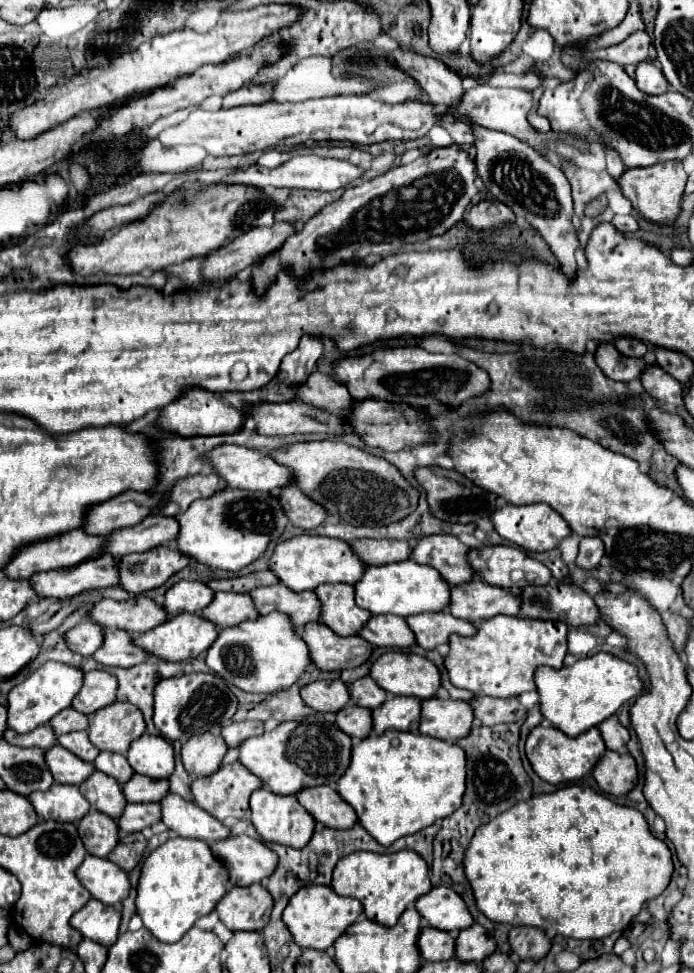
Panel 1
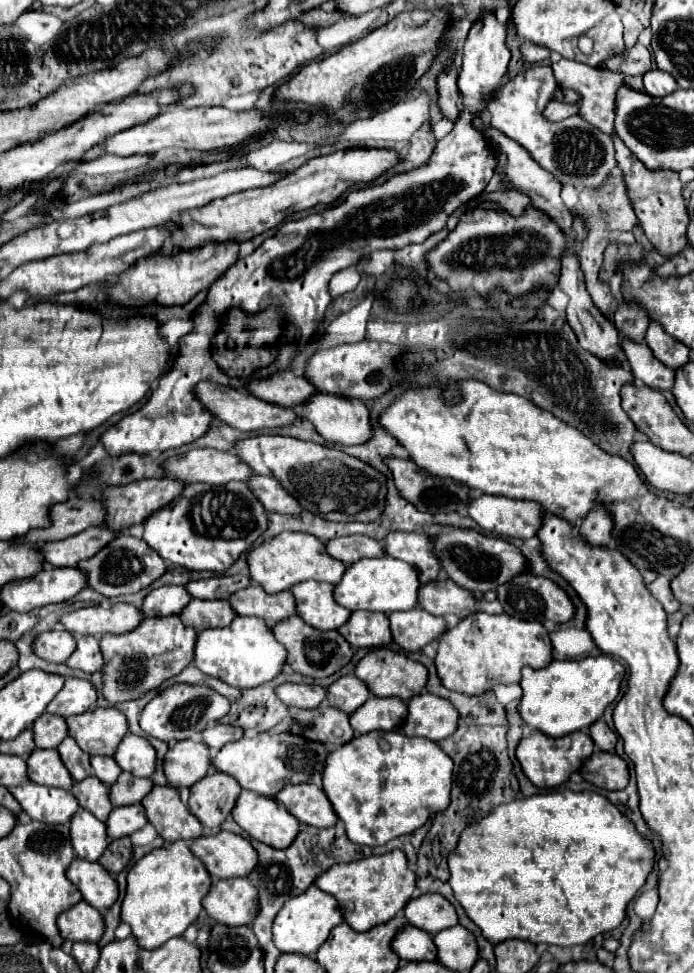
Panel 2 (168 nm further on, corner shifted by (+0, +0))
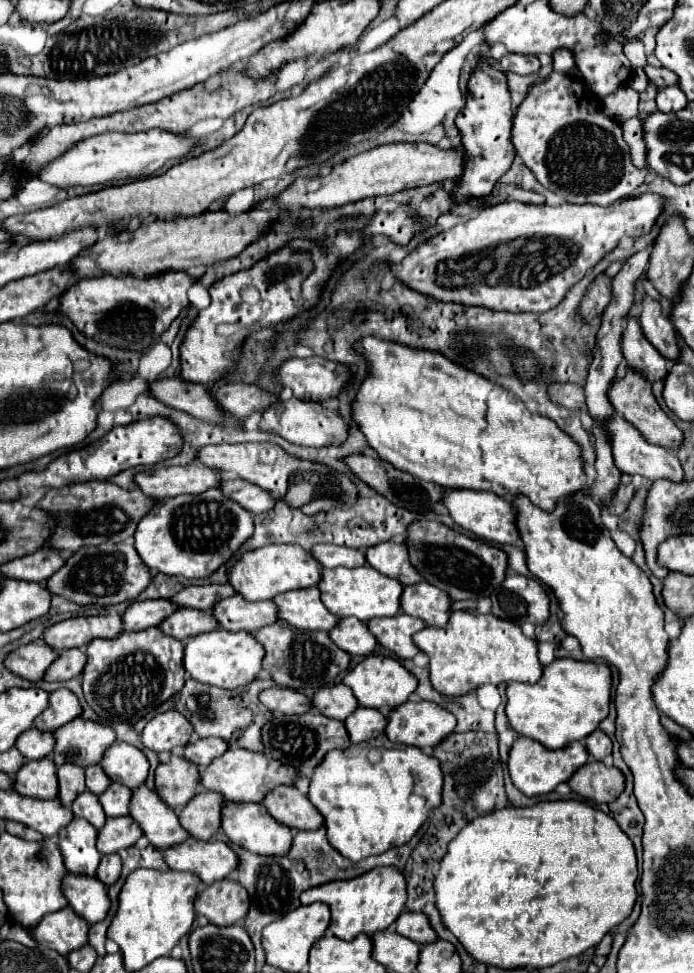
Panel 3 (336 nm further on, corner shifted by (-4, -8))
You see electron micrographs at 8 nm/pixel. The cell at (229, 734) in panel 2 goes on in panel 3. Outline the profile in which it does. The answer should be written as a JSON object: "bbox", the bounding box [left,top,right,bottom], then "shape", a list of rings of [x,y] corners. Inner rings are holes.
{"bbox":[182,737,228,771],"shape":[[[206,737],[206,739],[196,739],[196,741],[188,743],[184,747],[182,757],[188,759],[190,763],[198,763],[200,771],[204,771],[204,767],[208,767],[208,763],[212,759],[216,759],[218,755],[222,755],[226,749],[228,749],[228,745],[222,739]]]}

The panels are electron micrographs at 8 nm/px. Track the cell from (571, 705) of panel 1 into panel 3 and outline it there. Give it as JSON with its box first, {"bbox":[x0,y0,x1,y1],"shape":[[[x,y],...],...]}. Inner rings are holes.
{"bbox":[506,657,612,749],"shape":[[[560,657],[542,667],[538,683],[508,683],[506,719],[516,733],[536,739],[548,749],[562,749],[572,741],[586,739],[608,715],[610,685],[612,671],[608,665]]]}

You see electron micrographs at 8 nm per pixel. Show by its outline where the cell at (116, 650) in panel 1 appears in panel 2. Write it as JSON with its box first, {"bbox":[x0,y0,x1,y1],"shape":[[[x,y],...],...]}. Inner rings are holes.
{"bbox":[66,635,104,673],"shape":[[[80,635],[78,637],[78,647],[72,653],[72,657],[66,661],[68,667],[80,669],[86,673],[100,671],[104,667],[104,657],[100,651],[100,639],[92,635]]]}

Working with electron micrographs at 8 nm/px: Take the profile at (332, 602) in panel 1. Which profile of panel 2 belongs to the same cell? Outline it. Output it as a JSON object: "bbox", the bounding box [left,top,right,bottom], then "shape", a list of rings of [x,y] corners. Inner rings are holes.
{"bbox":[290,581,352,629],"shape":[[[304,581],[290,589],[296,597],[298,615],[312,627],[324,629],[338,629],[348,621],[352,615],[348,609],[334,603],[334,585],[318,583],[318,581]]]}

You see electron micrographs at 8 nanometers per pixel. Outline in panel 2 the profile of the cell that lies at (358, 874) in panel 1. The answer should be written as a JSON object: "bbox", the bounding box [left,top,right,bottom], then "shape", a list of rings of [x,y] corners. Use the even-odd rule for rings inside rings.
{"bbox":[316,849,416,931],"shape":[[[400,849],[386,855],[374,855],[356,863],[340,863],[330,867],[316,879],[316,887],[334,895],[340,903],[346,923],[356,931],[370,931],[380,923],[388,923],[404,909],[416,889],[416,873],[408,867],[408,859]]]}

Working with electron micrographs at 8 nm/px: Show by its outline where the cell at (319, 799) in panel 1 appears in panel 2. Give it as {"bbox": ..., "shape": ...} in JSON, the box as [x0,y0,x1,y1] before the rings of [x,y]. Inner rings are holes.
{"bbox":[276,783,338,827],"shape":[[[312,783],[288,785],[276,795],[276,799],[280,799],[280,803],[284,803],[284,807],[304,825],[334,827],[338,823],[332,803],[324,791]]]}

